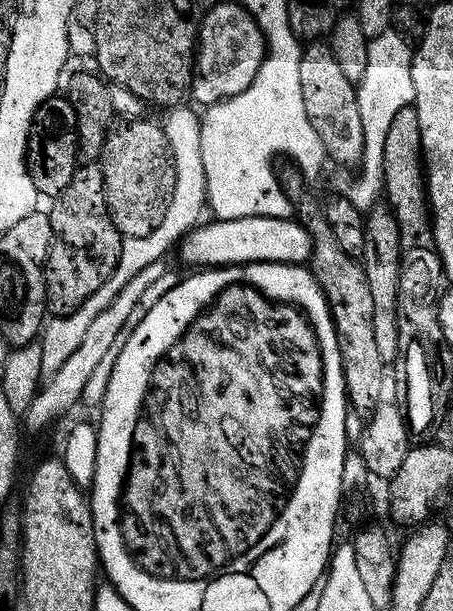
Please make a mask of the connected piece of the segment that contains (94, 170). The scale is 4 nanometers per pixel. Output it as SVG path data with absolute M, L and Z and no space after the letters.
M77 164L70 183L51 205L47 214L52 228L52 245L44 260L46 309L53 317L65 317L82 307L82 303L110 279L110 271L114 271L120 258L122 238L104 202L104 176L99 164Z

